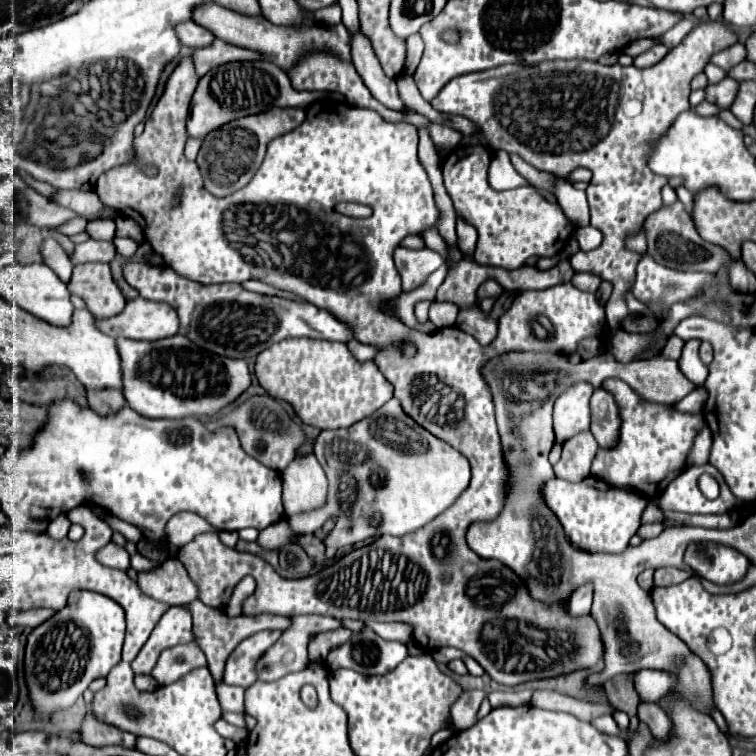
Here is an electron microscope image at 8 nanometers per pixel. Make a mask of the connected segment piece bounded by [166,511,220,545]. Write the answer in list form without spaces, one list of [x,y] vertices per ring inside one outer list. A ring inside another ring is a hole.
[[[188,511],[176,513],[166,524],[168,541],[174,545],[186,545],[200,533],[220,533],[220,529],[216,529],[214,525],[208,525],[204,517],[196,513],[188,513]]]

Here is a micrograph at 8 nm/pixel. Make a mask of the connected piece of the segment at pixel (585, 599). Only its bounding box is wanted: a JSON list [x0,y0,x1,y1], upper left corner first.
[568,585,592,617]

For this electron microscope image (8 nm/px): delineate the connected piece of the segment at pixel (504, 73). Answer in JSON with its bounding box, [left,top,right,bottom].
[432,21,736,331]

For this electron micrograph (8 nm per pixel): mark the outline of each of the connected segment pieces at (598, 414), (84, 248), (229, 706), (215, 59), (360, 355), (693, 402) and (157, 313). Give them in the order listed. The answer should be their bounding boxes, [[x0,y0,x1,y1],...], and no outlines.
[[590,387,620,449],[72,239,116,263],[216,681,244,711],[192,41,260,77],[348,339,378,361],[674,389,706,413],[96,297,180,341]]

